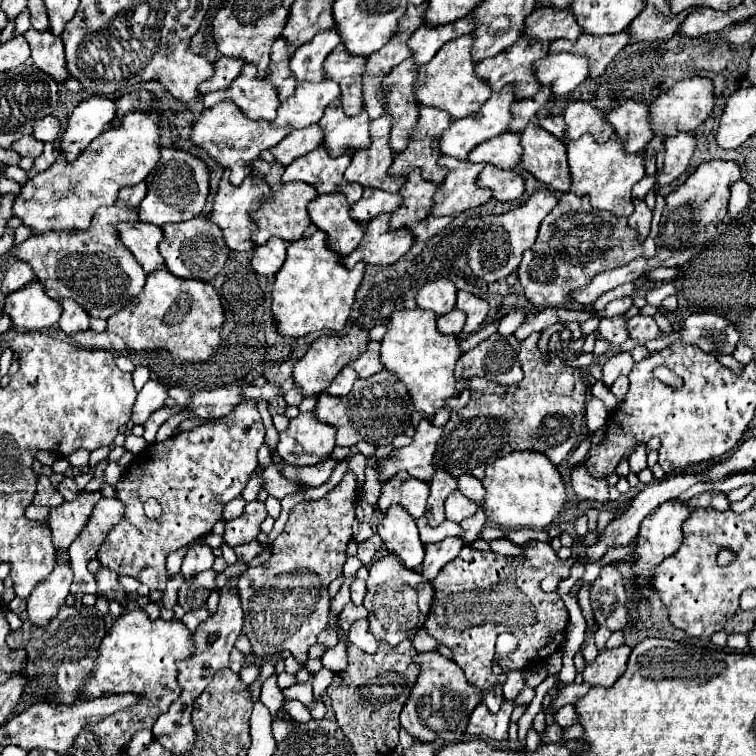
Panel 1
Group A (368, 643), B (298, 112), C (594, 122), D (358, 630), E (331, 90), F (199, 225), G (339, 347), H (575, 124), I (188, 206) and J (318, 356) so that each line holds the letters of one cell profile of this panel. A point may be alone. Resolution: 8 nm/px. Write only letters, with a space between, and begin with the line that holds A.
A D
B E
C H
F
G J
I

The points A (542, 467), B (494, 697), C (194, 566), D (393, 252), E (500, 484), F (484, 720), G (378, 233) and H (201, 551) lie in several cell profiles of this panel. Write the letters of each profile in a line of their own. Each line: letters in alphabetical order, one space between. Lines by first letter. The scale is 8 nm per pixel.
A E
B
C H
D G
F

